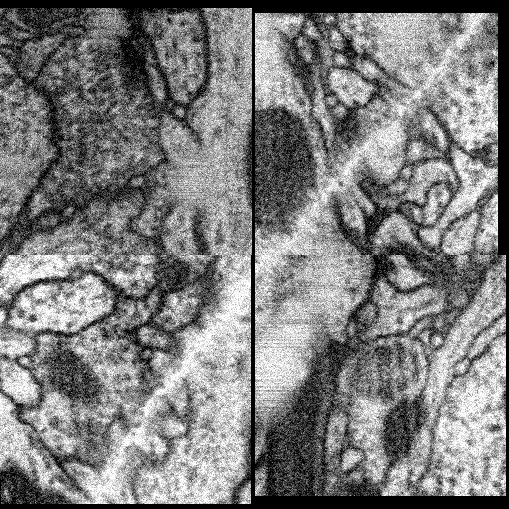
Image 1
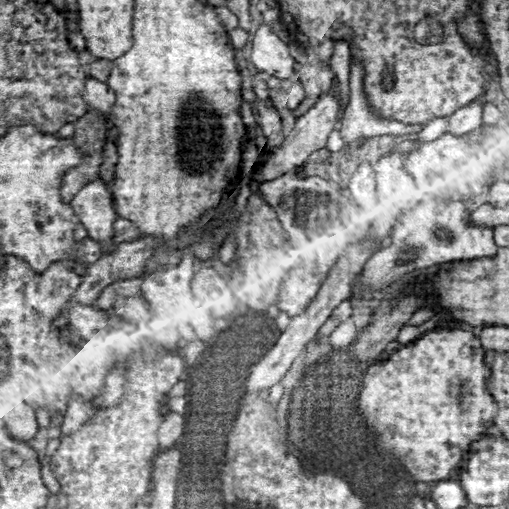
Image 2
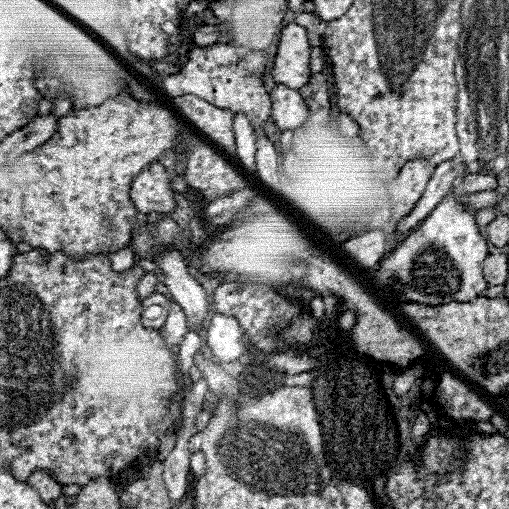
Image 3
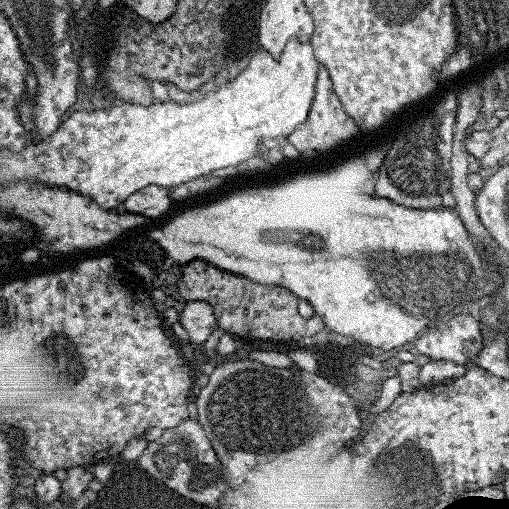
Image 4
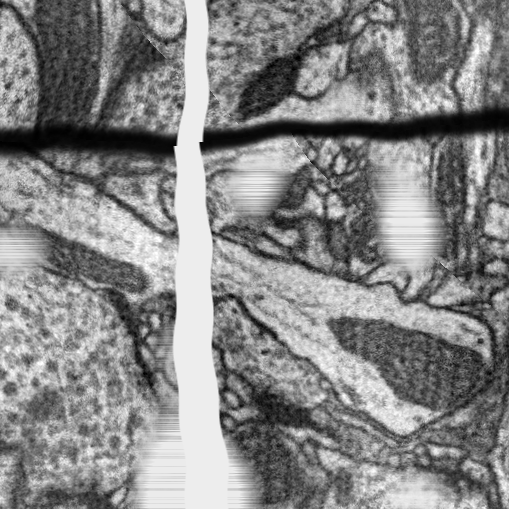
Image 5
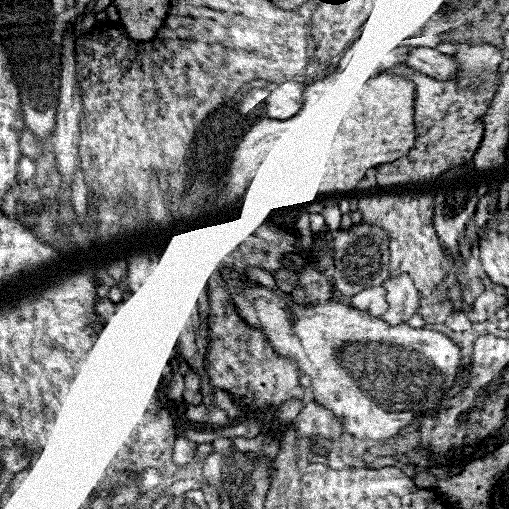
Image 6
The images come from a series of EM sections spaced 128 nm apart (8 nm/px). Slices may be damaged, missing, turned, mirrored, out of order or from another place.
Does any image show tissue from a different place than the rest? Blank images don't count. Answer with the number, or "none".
none

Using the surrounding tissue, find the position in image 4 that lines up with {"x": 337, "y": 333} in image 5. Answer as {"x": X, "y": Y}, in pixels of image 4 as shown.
{"x": 307, "y": 251}

